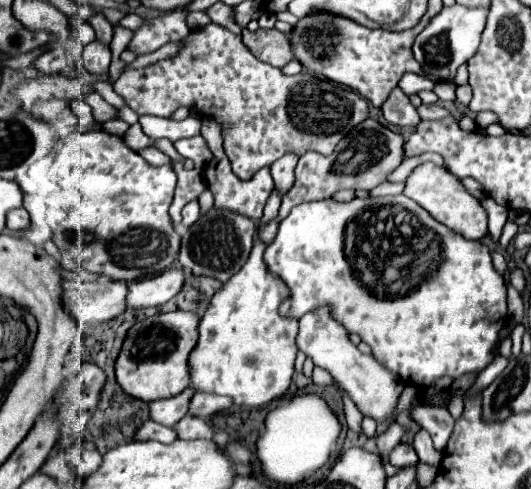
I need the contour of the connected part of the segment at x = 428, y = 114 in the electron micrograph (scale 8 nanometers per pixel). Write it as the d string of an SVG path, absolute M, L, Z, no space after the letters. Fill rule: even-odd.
M422 104L422 106L418 108L418 112L420 112L420 118L422 118L422 120L440 120L440 118L450 116L450 112L448 112L446 108L438 106L438 104L430 104L430 106Z

